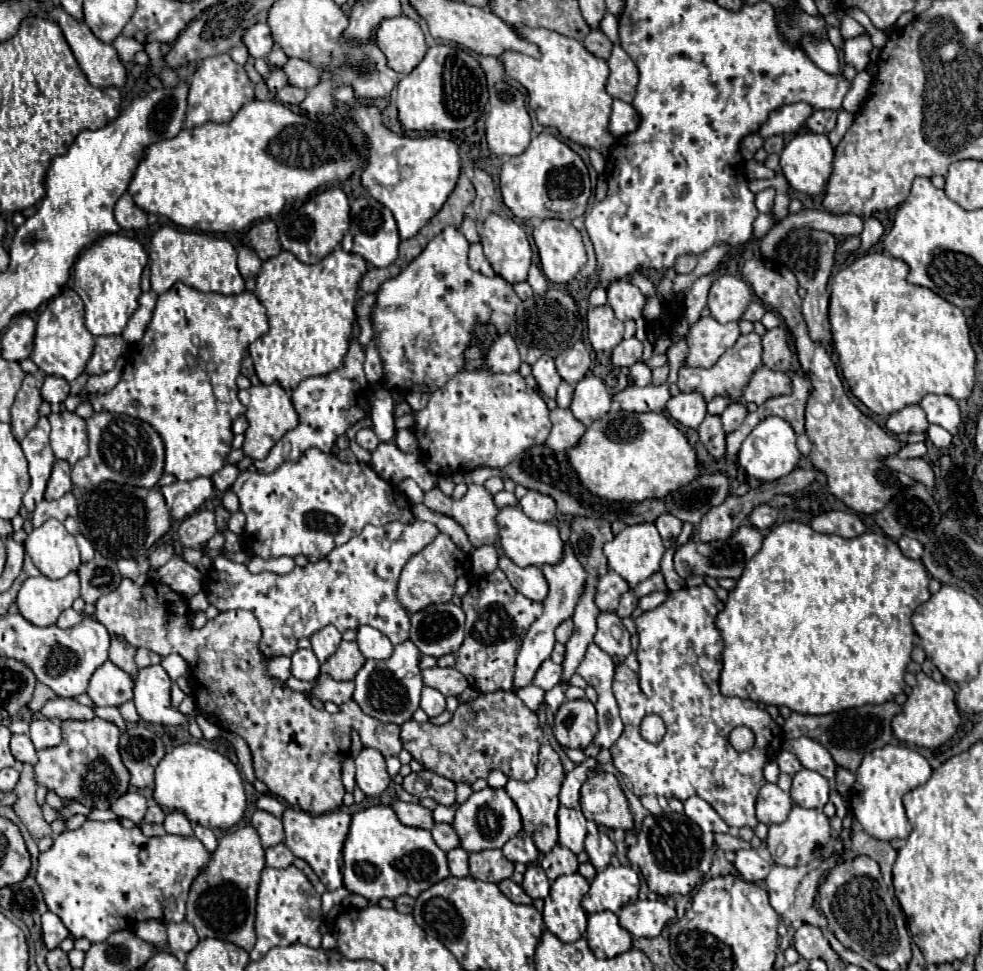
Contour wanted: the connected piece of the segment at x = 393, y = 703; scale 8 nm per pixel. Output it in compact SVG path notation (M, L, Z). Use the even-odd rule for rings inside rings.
M401 642L395 646L395 652L387 660L367 660L355 676L353 700L365 710L365 714L377 718L385 724L405 724L411 720L413 712L419 708L419 694L423 688L421 668L419 668L419 650L413 642Z

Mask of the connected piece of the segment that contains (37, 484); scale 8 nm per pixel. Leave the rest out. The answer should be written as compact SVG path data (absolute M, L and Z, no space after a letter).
M39 418L35 428L21 440L21 448L29 462L29 474L31 474L31 486L23 496L23 506L29 512L33 512L35 504L43 500L43 492L45 492L45 486L47 486L47 480L51 476L51 468L55 462L55 456L49 446L49 420L47 418Z

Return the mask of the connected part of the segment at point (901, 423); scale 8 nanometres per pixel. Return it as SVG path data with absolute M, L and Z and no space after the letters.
M911 404L905 406L901 412L895 412L889 416L885 428L899 436L899 434L907 434L907 432L927 432L929 422L925 418L925 412L921 410L919 404Z

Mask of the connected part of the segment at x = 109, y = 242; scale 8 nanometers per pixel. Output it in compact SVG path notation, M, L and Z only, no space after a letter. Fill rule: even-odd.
M105 234L79 256L75 264L75 272L73 272L73 290L81 296L85 304L85 326L93 336L121 334L125 330L129 318L139 306L137 298L141 294L141 272L145 264L147 264L147 254L143 246L137 240L127 238L123 234Z

